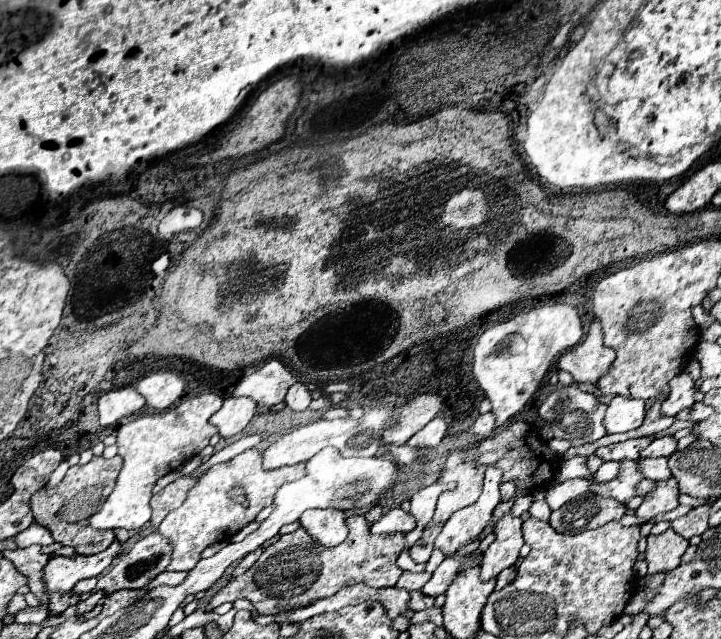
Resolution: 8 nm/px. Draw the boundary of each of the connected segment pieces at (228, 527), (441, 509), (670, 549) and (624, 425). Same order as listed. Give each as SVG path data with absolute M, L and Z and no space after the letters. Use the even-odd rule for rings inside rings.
M247 449L227 463L213 465L189 491L185 503L171 511L159 525L159 531L173 541L173 559L171 565L167 565L167 571L191 571L201 559L205 547L223 541L223 537L233 537L247 523L255 521L263 507L272 504L276 491L283 483L300 479L304 475L305 465L299 464L265 471L261 467L261 453L257 449ZM233 485L241 485L245 489L249 499L247 507L237 505L229 497L229 489L233 489Z
M467 445L467 447L461 447L461 449L453 449L451 455L447 457L447 463L445 463L445 467L443 467L443 471L441 471L439 481L441 481L441 483L455 483L455 489L443 491L443 493L439 495L437 509L435 509L435 515L433 515L431 523L425 527L423 537L411 547L411 557L413 557L413 561L417 561L417 563L427 563L427 561L429 561L431 551L433 551L433 541L435 541L437 533L441 531L441 527L447 523L447 519L449 519L455 511L459 511L459 509L463 509L463 507L467 507L467 505L473 505L473 503L477 501L477 497L481 495L483 477L485 477L487 467L485 467L485 465L477 465L477 457L467 457L467 451L469 451L469 449L471 449L469 445Z
M667 529L661 535L649 535L647 537L647 551L645 561L649 565L649 575L645 579L639 579L641 585L649 581L653 573L659 571L671 571L681 563L681 555L689 547L689 541L677 535L673 529Z
M613 397L605 413L607 433L625 433L641 427L645 419L645 403L627 397Z

